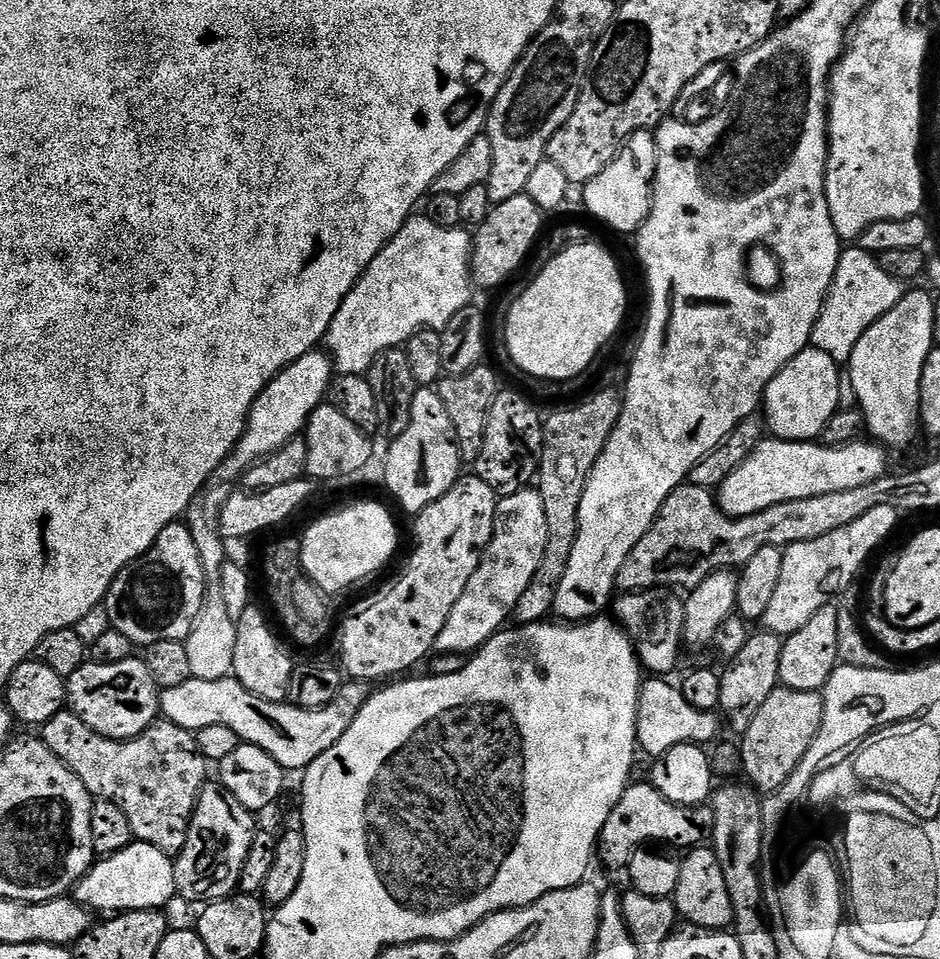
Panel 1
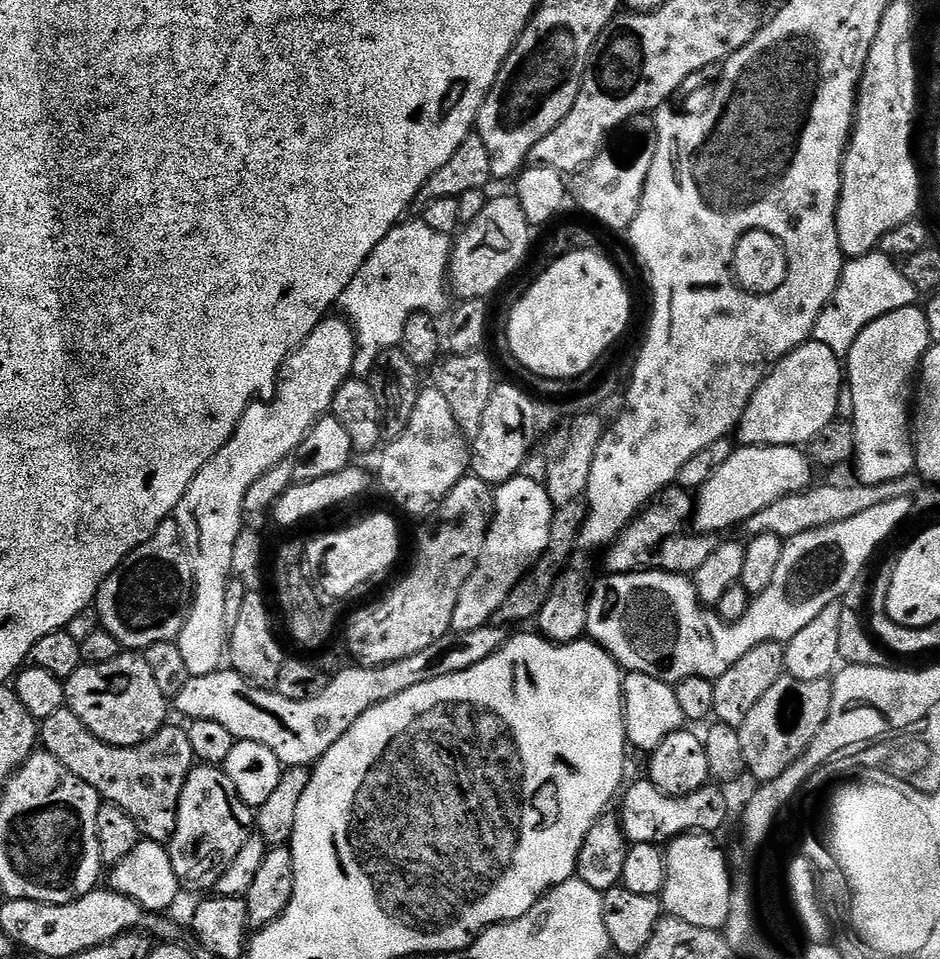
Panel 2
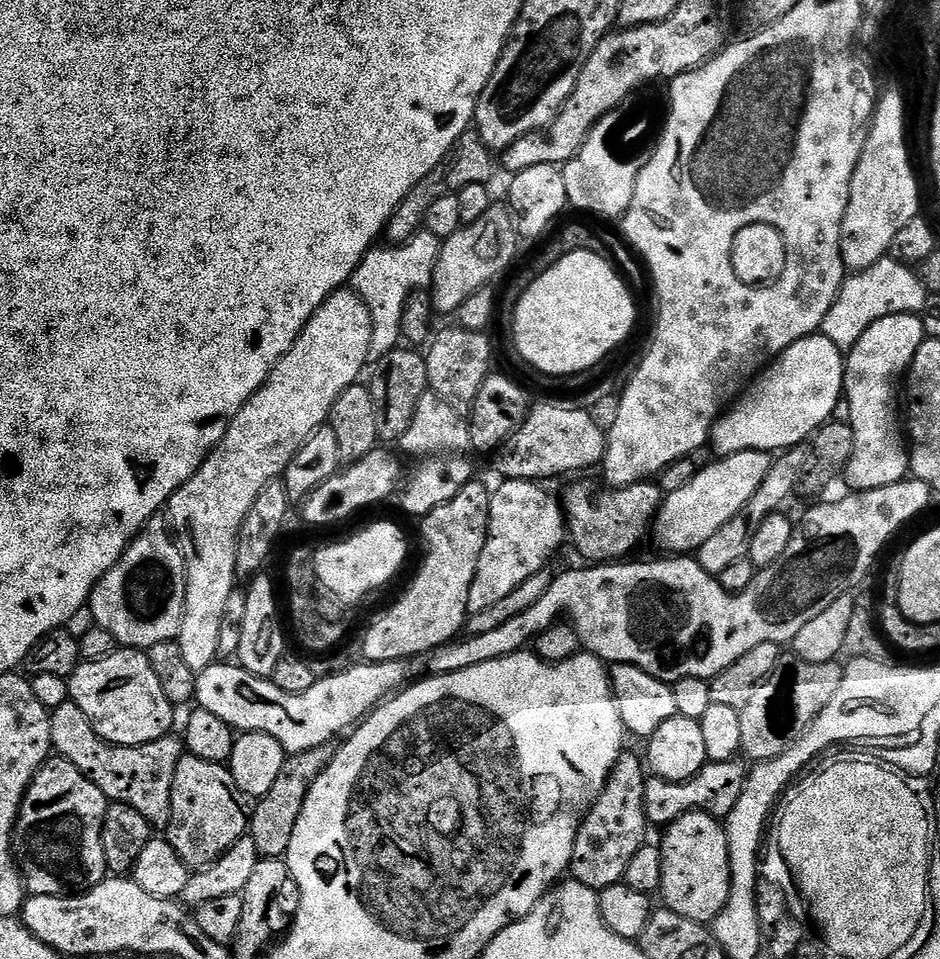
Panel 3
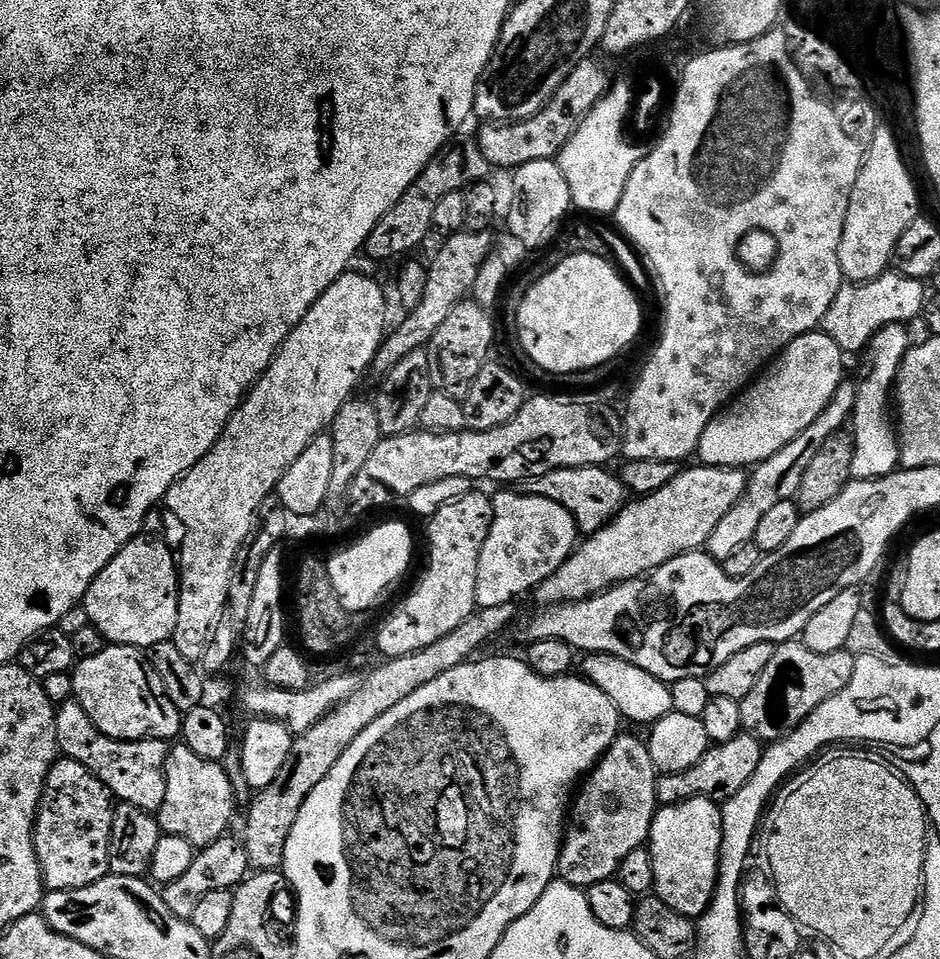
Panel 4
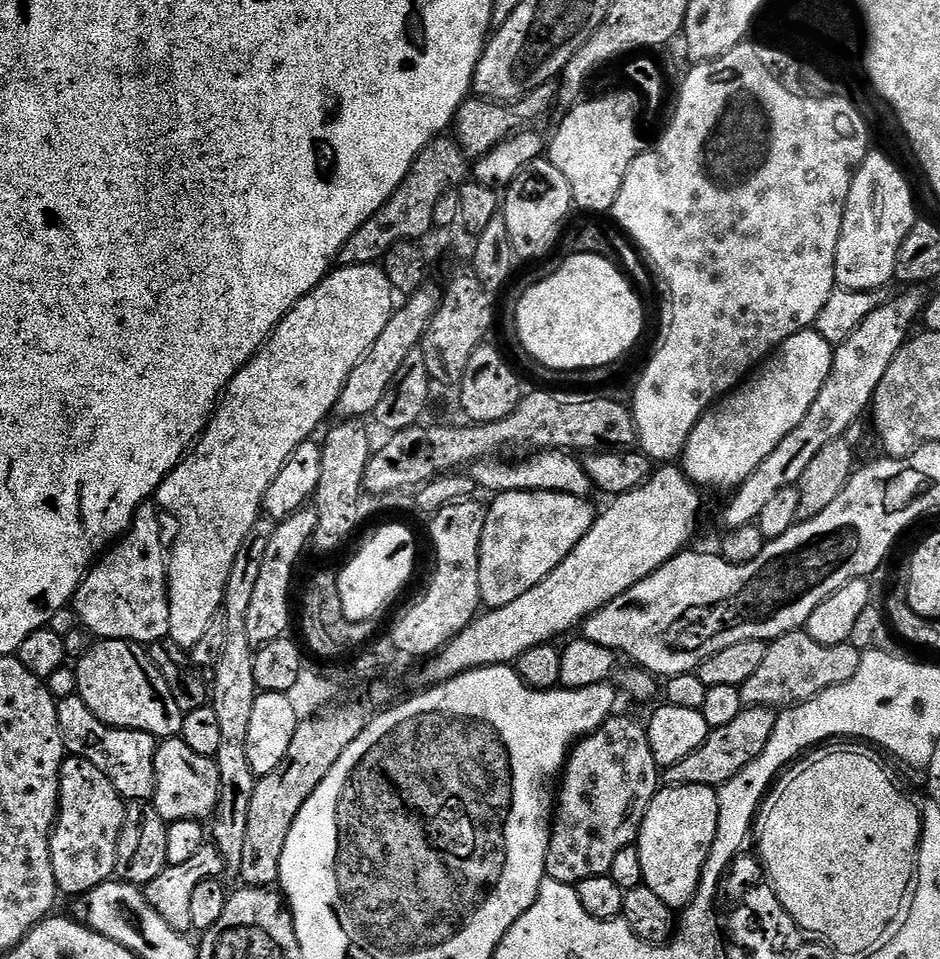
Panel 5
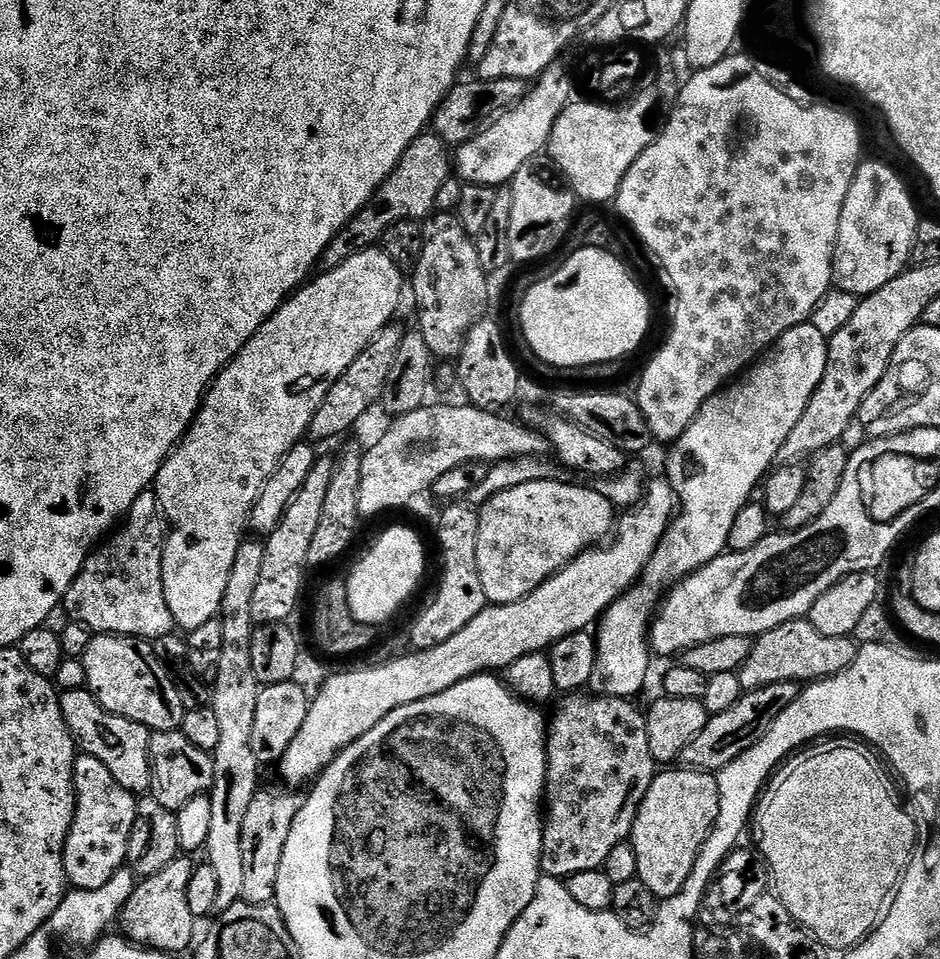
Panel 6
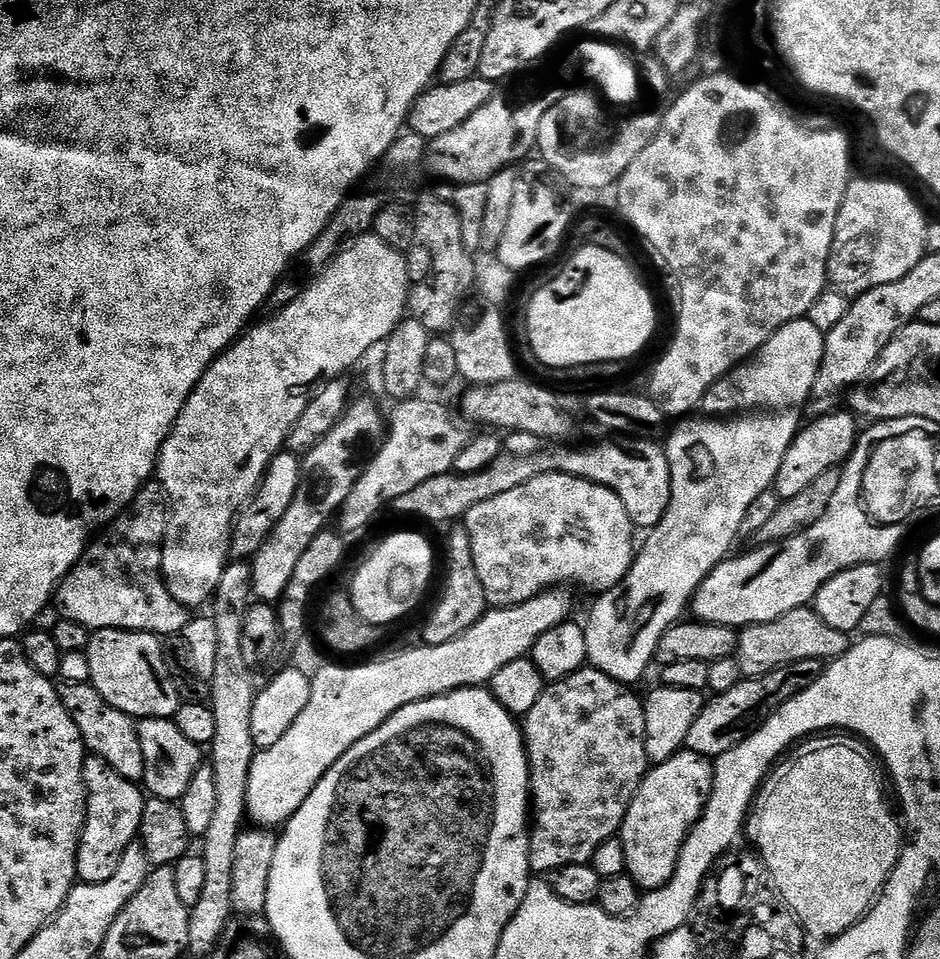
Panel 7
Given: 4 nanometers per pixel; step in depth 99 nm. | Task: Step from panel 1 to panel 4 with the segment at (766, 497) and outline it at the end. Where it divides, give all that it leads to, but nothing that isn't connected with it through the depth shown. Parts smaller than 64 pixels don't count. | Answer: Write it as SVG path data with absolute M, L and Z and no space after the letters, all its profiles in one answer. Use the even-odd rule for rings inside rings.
M685 467L673 480L666 482L662 490L654 490L654 494L625 503L610 523L602 526L602 530L598 530L593 536L587 537L557 572L550 574L550 578L546 578L536 587L534 599L537 600L537 605L575 604L578 600L588 600L616 584L639 576L645 577L658 566L682 554L703 549L710 533L718 527L718 522L722 522L724 515L730 511L730 506L734 506L734 502L738 502L738 498L744 493L749 473L743 468L695 467Z

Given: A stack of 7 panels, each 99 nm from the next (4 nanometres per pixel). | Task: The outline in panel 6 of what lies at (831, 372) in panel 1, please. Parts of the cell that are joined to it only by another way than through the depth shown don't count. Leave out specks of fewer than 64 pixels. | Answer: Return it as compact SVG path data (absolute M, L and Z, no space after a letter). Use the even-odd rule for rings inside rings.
M810 322L799 324L794 326L794 330L786 330L786 334L782 334L782 338L771 351L759 362L751 365L739 379L729 383L705 402L692 425L671 445L672 453L668 456L666 479L676 491L678 515L668 527L662 542L658 542L639 581L610 605L607 611L609 617L651 617L657 611L666 590L675 588L693 572L705 568L710 562L714 562L714 558L724 555L734 520L753 499L752 491L755 488L757 491L765 477L773 471L776 456L782 450L786 438L790 438L790 430L798 426L802 410L806 410L814 390L818 390L822 374L826 374L827 357L828 337L823 336L819 330L814 330Z

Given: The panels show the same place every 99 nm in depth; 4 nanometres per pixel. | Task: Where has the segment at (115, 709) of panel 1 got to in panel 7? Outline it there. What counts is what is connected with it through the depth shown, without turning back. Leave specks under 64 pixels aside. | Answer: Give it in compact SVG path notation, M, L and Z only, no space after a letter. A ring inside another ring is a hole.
M98 628L86 649L90 662L90 683L93 688L118 710L122 710L137 721L146 718L173 719L179 713L182 697L176 679L170 674L168 663L164 657L164 646L161 637L151 636L148 632L127 632L121 628Z

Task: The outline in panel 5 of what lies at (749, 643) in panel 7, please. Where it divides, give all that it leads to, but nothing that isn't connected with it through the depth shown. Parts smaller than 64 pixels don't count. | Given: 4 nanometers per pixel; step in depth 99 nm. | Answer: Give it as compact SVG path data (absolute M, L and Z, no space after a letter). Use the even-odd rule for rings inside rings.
M807 630L787 632L768 644L762 666L758 666L758 671L740 685L741 702L749 708L773 710L803 704L828 688L850 682L850 678L858 674L861 655L860 649L850 642L838 646L822 646L822 642L814 642L814 638L810 638Z

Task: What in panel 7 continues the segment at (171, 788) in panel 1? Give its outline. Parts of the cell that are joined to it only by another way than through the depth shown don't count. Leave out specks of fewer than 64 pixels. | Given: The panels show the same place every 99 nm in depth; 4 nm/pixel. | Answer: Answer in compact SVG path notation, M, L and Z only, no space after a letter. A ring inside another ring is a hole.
M61 683L58 691L62 698L62 706L66 706L70 718L74 718L82 734L85 749L91 755L101 756L110 767L118 770L118 774L122 774L122 778L143 781L146 762L142 758L142 746L136 729L137 721L122 710L110 706L110 702L106 702L106 698L102 698L102 694L98 694L98 690L93 688L91 683Z

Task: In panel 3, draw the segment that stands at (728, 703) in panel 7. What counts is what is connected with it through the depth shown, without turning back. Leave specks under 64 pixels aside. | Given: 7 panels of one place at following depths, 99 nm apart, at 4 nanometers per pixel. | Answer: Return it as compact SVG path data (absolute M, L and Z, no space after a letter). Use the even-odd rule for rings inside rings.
M735 758L730 761L714 761L704 765L697 776L682 782L670 782L654 775L644 781L644 810L649 825L667 826L673 824L687 812L705 812L717 818L727 818L738 806L746 779L745 761Z

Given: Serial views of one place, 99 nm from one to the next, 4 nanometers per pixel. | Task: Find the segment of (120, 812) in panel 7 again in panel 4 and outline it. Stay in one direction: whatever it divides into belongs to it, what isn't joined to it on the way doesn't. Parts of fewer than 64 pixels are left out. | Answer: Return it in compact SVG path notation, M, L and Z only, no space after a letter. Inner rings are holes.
M57 759L44 780L44 793L36 811L36 828L32 832L45 889L78 890L109 875L110 830L115 813L112 791L90 774L82 762Z

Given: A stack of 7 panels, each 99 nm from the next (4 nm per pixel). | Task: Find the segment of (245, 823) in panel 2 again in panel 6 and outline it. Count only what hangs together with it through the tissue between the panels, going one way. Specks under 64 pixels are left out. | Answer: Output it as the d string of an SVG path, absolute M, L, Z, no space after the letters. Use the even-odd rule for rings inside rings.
M183 731L152 732L150 738L150 762L152 763L151 799L166 810L179 813L191 800L211 793L214 782L213 753L199 748Z

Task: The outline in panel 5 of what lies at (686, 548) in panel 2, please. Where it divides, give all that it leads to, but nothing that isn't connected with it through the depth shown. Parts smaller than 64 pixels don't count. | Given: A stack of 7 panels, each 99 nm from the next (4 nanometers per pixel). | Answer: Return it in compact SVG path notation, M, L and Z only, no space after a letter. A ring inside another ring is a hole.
M545 448L533 451L531 454L517 459L520 460L517 464L507 464L507 459L504 458L489 458L481 460L475 465L474 479L483 491L485 488L486 491L492 492L491 494L502 492L561 492L571 496L591 497L594 492L592 480L586 474L583 463L579 459L575 460L575 458L577 459L571 451L562 448Z

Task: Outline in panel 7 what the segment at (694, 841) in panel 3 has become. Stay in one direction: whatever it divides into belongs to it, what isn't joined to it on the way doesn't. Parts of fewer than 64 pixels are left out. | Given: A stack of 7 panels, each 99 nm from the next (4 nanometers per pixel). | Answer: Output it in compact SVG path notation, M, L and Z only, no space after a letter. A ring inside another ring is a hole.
M687 750L649 767L644 775L630 810L626 810L618 839L626 850L626 874L645 893L665 888L674 878L684 843L708 807L715 777L716 766L709 757Z

